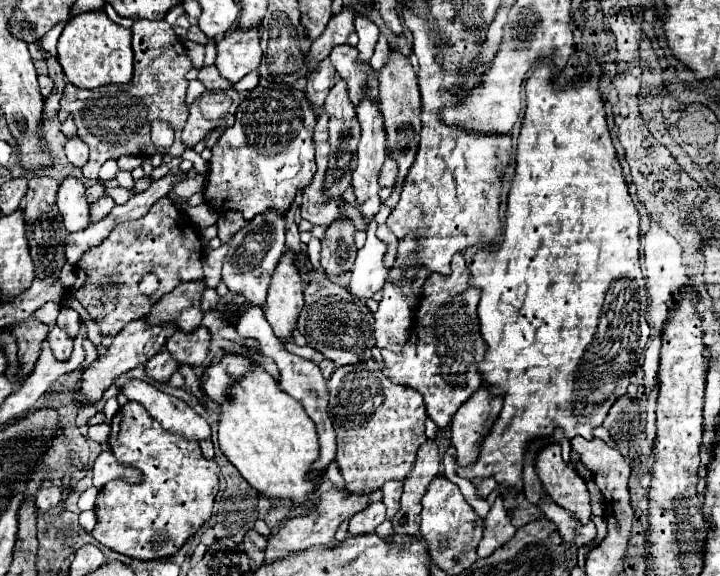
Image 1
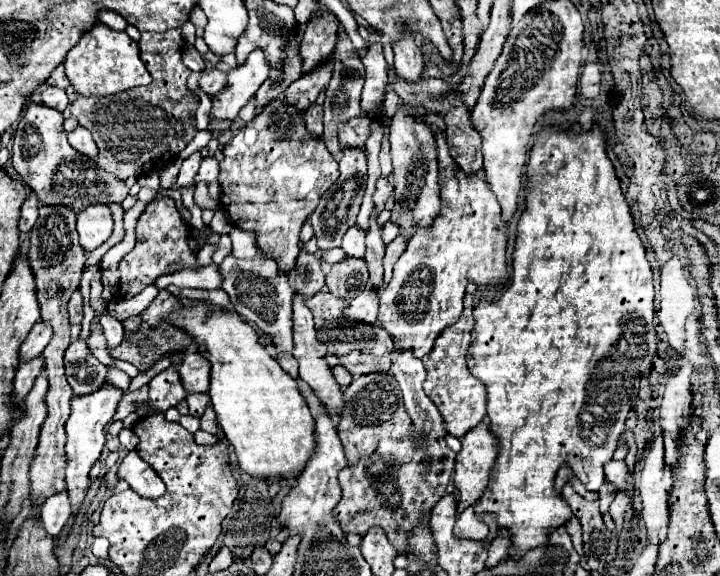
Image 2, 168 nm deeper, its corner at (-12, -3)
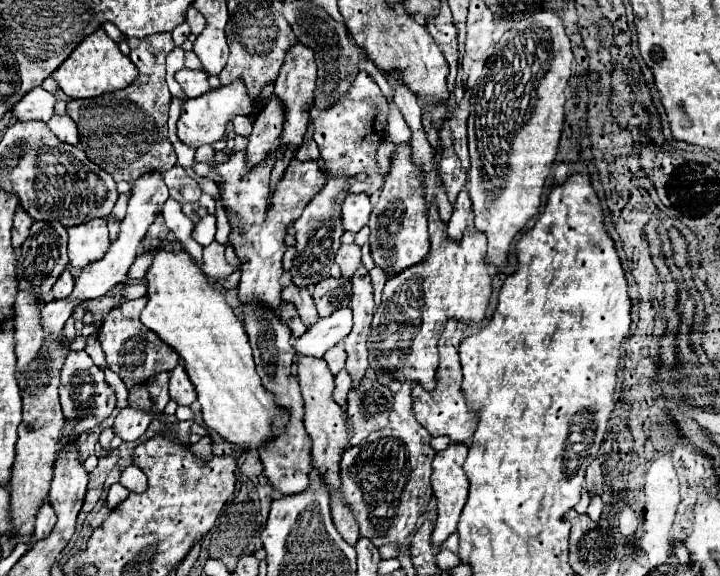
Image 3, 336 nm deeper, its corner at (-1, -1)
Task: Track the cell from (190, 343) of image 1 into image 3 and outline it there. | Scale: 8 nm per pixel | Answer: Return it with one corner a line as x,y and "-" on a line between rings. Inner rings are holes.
177,365
173,371
171,371
171,381
169,381
169,393
171,393
171,399
177,403
177,405
191,405
195,401
195,387
191,385
183,365

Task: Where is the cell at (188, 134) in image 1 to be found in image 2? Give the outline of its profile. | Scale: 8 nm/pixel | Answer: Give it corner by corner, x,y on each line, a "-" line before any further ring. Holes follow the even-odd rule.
196,151
196,153
192,153
188,159
182,161
182,167
180,167
180,173
178,173
178,185
180,185
180,187
190,187
190,185
194,185
194,175
198,173
198,167
200,167
202,159
204,159
202,153

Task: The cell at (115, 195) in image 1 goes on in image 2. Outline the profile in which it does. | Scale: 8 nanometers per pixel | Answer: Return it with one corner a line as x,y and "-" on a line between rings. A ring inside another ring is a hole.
30,97
26,99
26,109
14,133
12,147
12,165
22,175
24,183
36,191
40,203
56,203
70,205
78,213
80,207
96,201
96,203
122,203
128,195
128,187
124,181
114,177
102,177
102,171
94,165
88,165
90,159
76,153
66,141
66,133
62,129
64,117
60,111
46,107
44,103
36,103

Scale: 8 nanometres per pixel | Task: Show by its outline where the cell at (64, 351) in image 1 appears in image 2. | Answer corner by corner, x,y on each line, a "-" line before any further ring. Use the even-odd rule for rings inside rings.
82,339
70,343
70,347
66,349
64,367
66,367
66,377
74,395
92,393
92,389
98,389
98,385
106,381
106,367
96,357
94,357
94,363
90,363
88,361
90,355
92,353
86,341

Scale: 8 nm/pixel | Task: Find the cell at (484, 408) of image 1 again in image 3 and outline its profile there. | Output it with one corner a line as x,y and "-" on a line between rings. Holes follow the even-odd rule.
451,443
445,451
439,451
433,461
431,487
433,487
433,495
437,499
437,519
435,519
435,529
431,535
431,545
435,545
435,547
439,547
451,533
457,531
459,515
461,515
461,509
467,499
467,491
469,491
469,479
465,479
465,471
463,471
465,455
467,455
465,445

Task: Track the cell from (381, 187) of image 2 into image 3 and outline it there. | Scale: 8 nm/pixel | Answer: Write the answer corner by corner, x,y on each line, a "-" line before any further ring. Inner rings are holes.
347,195
341,207
343,231
359,233
371,215
371,201
367,195

